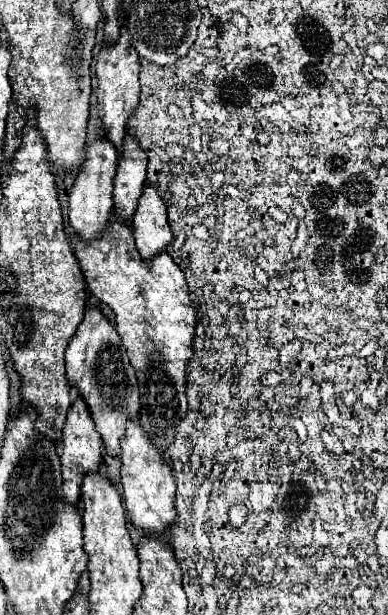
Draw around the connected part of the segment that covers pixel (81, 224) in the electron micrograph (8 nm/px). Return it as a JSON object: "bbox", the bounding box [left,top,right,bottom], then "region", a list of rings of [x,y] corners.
{"bbox":[70,138,118,240],"region":[[[96,138],[86,146],[86,160],[80,166],[80,172],[70,190],[70,226],[84,240],[96,238],[108,224],[112,210],[112,180],[116,174],[118,152],[108,138]]]}

